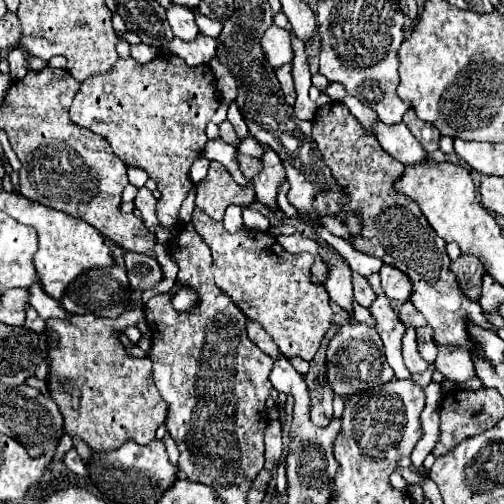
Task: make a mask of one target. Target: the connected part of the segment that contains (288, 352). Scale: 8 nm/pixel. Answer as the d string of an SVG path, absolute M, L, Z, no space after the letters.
M198 207L192 213L191 223L212 249L216 285L236 301L248 319L254 319L264 327L286 357L312 361L332 321L326 289L310 283L314 257L310 253L288 253L270 233L252 229L228 233L222 223L214 221Z

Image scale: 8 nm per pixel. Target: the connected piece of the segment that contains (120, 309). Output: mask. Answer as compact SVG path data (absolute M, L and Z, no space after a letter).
M120 246L112 247L112 256L116 261L112 267L108 269L92 269L84 275L80 275L66 291L66 295L62 297L62 307L70 313L94 313L98 317L108 317L108 319L118 319L124 311L128 311L128 293L130 293L130 285L128 285L128 277L126 277L126 269L124 269L123 255L128 250Z

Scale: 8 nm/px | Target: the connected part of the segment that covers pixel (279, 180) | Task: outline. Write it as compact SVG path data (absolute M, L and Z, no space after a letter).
M268 149L262 155L262 161L264 161L264 169L260 171L260 175L254 177L256 199L268 209L280 209L278 207L278 189L286 181L284 165L282 165L278 153L272 149Z

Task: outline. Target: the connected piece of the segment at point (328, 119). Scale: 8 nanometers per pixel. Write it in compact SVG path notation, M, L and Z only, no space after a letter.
M330 103L316 111L312 121L312 137L322 151L326 165L332 169L332 175L338 179L338 185L342 185L352 199L346 209L356 211L362 217L364 233L352 241L354 249L374 255L386 265L404 271L414 285L410 301L434 329L436 343L444 347L464 347L472 353L476 345L472 345L472 337L468 337L468 321L476 321L476 325L482 329L496 331L496 327L492 327L492 323L484 317L482 307L460 291L454 275L448 269L450 259L446 255L446 243L428 225L416 201L404 197L404 193L396 193L394 183L404 175L406 165L384 153L376 137L366 133L344 103Z

